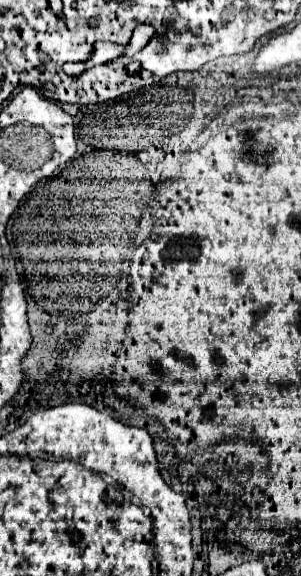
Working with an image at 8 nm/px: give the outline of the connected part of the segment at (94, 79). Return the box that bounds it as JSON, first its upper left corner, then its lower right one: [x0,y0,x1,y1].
[64,55,142,105]

